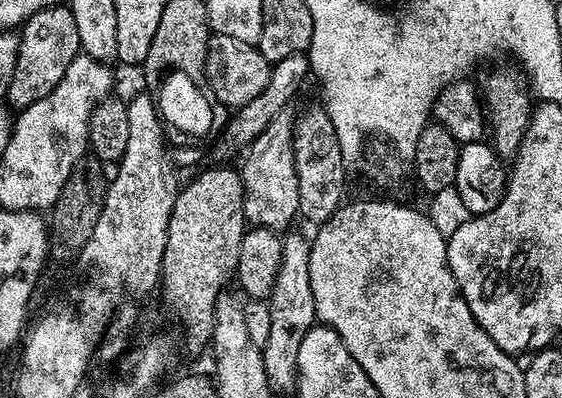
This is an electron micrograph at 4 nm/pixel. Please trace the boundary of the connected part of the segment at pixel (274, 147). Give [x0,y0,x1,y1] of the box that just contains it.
[241,107,299,230]

